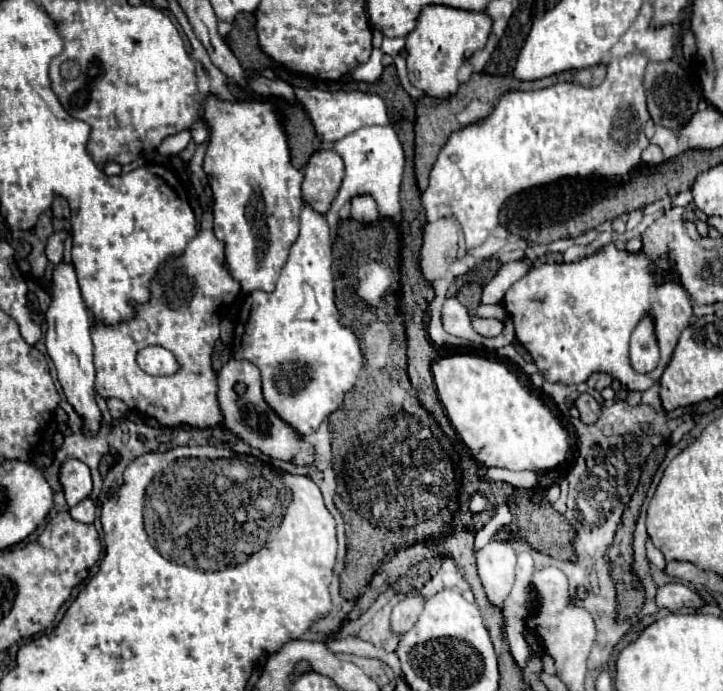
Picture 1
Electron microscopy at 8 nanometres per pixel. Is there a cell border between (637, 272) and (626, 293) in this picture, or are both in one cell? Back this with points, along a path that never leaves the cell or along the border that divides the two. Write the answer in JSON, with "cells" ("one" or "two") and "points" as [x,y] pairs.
{"cells":"one","points":[[636,285]]}

